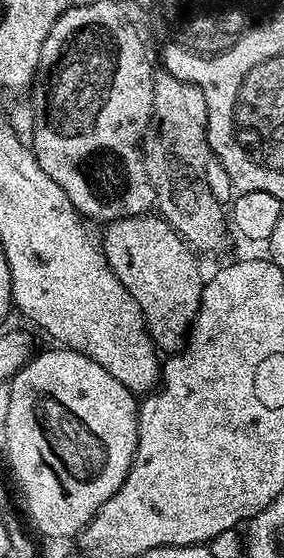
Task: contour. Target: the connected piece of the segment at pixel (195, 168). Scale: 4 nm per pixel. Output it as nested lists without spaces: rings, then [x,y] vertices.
[[[157,67],[153,74],[153,114],[140,147],[145,173],[152,184],[155,209],[159,216],[169,222],[195,251],[220,251],[230,228],[225,209],[210,192],[206,180],[206,166],[212,158],[212,153],[207,141],[207,99],[204,98],[204,92],[195,84],[185,84],[165,68]]]

